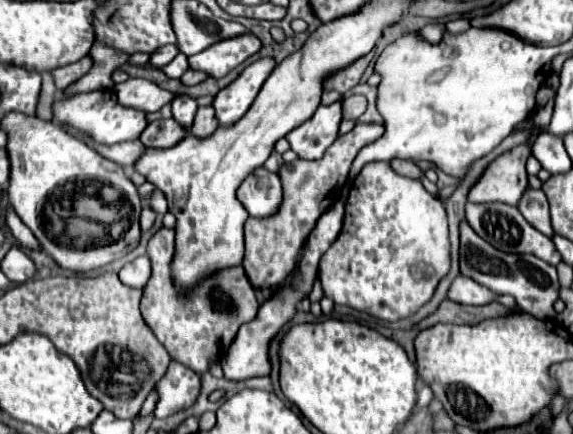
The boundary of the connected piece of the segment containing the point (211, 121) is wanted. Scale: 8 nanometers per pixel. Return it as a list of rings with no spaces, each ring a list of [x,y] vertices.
[[[211,105],[197,107],[197,113],[195,113],[195,119],[191,125],[191,133],[197,137],[205,137],[205,135],[211,135],[217,129],[217,125],[219,125],[219,121],[217,121],[215,109]]]

